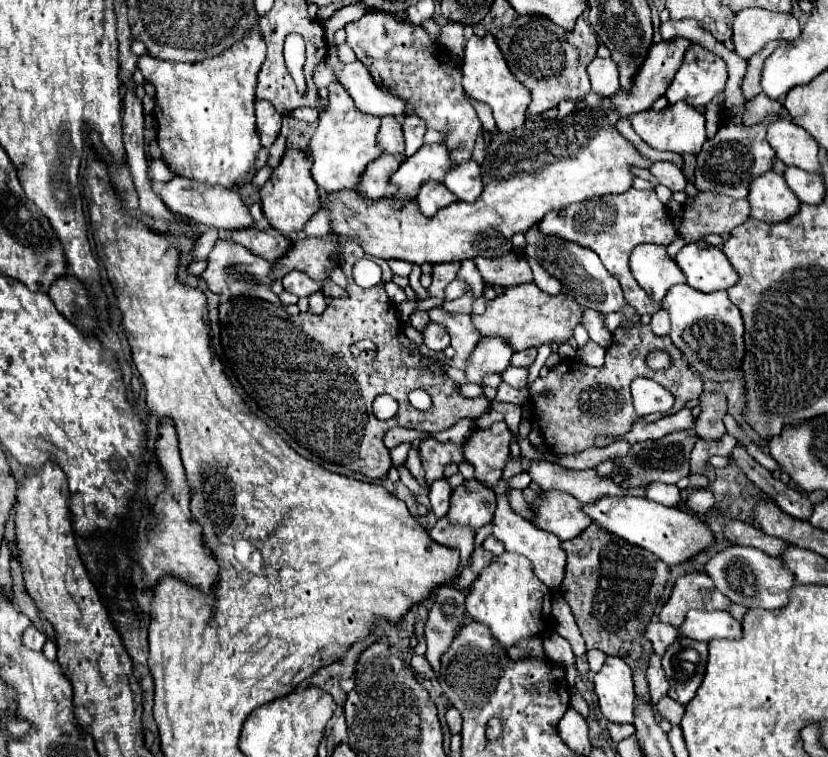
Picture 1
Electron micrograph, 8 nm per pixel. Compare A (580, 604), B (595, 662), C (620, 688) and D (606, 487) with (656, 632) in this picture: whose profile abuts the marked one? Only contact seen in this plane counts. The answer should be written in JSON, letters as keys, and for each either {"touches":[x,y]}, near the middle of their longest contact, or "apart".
{"A":{"touches":[647,638]},"B":"apart","C":"apart","D":"apart"}

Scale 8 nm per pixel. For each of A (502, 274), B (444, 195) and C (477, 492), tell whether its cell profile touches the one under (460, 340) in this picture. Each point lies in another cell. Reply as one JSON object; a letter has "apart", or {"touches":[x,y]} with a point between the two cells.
{"A":"apart","B":"apart","C":"apart"}

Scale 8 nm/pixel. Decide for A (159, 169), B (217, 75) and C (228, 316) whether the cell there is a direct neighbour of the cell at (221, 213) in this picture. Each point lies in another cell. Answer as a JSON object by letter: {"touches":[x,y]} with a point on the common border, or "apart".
{"A":{"touches":[167,181]},"B":{"touches":[209,184]},"C":"apart"}

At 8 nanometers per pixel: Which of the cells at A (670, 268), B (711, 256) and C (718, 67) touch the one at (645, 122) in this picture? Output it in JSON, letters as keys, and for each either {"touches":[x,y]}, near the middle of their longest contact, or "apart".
{"A":"apart","B":"apart","C":{"touches":[687,104]}}

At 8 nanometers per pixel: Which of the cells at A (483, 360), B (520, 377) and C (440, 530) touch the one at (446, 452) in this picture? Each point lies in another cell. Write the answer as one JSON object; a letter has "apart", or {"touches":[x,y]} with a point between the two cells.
{"A":"apart","B":"apart","C":"apart"}

